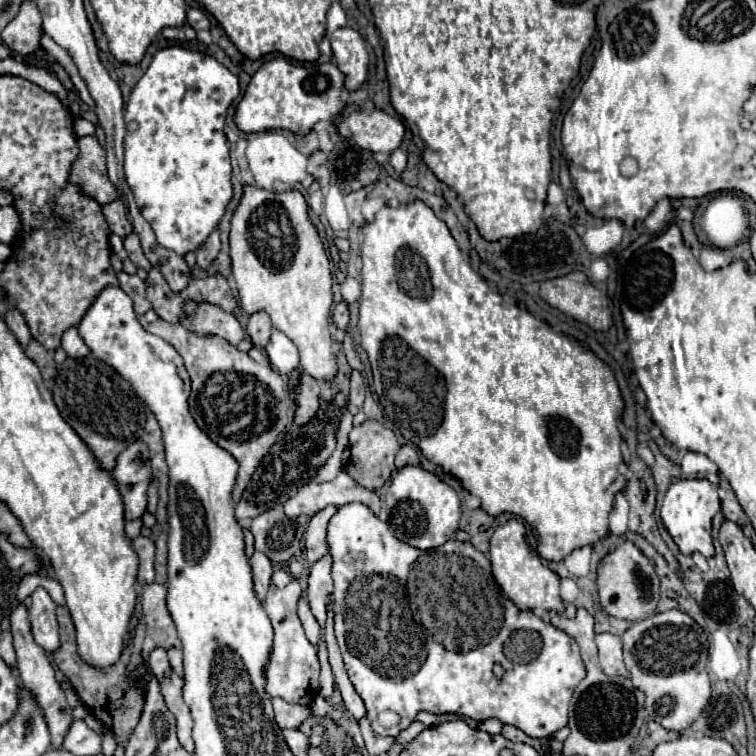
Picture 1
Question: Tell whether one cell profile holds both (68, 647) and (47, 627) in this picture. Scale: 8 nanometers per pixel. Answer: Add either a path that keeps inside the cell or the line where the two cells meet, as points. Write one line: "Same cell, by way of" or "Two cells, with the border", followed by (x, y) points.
Two cells, with the border (50, 655), (60, 646), (59, 627), (56, 619), (57, 605)

